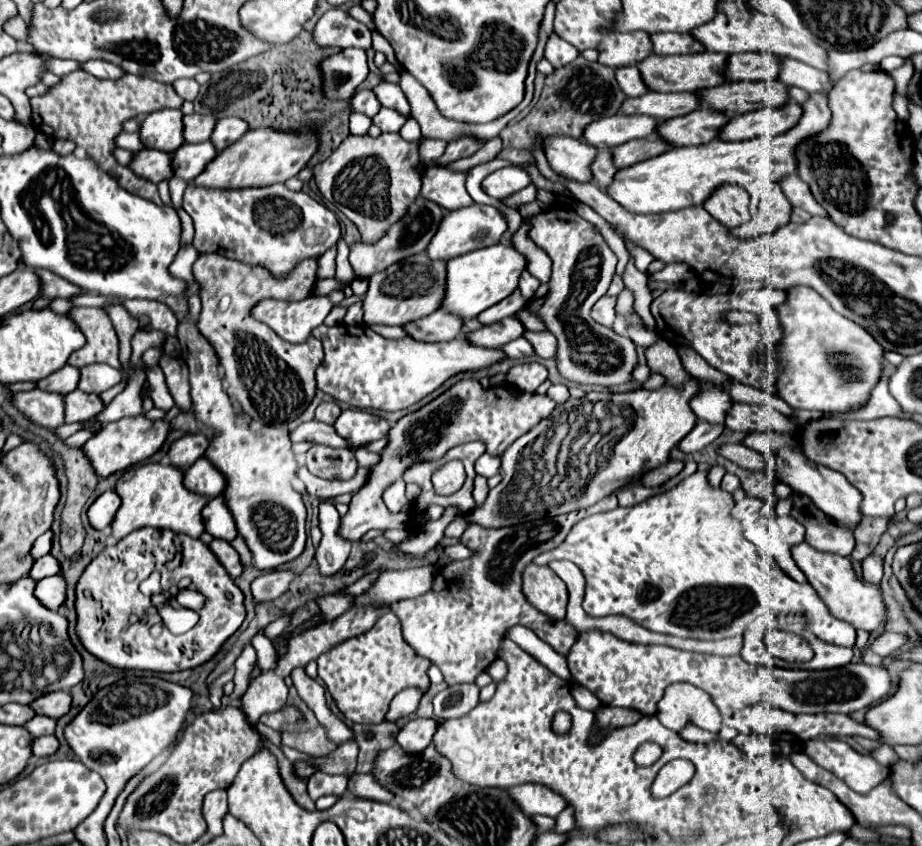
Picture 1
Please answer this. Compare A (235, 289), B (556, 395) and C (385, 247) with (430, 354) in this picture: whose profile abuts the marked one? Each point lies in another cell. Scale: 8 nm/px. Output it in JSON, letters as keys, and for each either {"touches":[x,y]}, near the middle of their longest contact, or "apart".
{"A":{"touches":[320,360]},"B":"apart","C":"apart"}

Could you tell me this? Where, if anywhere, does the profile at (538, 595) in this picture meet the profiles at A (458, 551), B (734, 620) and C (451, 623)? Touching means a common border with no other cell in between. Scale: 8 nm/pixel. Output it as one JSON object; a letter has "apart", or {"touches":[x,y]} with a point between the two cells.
{"A":"apart","B":{"touches":[540,564]},"C":{"touches":[533,603]}}

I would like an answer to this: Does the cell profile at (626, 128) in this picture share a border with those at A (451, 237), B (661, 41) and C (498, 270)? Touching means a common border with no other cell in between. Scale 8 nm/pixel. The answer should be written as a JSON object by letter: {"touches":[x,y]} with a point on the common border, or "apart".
{"A":"apart","B":"apart","C":"apart"}

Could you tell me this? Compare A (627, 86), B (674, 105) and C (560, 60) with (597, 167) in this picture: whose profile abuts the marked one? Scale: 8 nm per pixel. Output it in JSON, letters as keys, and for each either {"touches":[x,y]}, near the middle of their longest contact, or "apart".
{"A":"apart","B":"apart","C":"apart"}

